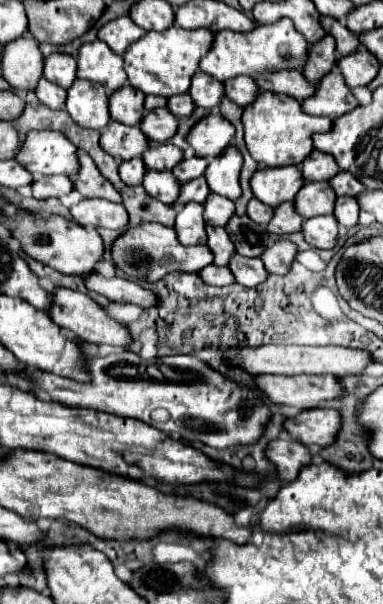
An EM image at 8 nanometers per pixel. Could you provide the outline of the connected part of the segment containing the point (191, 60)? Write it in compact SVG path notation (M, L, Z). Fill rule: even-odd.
M169 27L163 33L149 31L143 39L135 41L127 53L123 55L125 59L125 73L129 77L129 83L151 95L163 95L163 97L173 97L179 93L187 93L191 87L191 77L199 71L199 61L207 55L207 51L213 45L213 33L209 29L179 29L179 27Z

